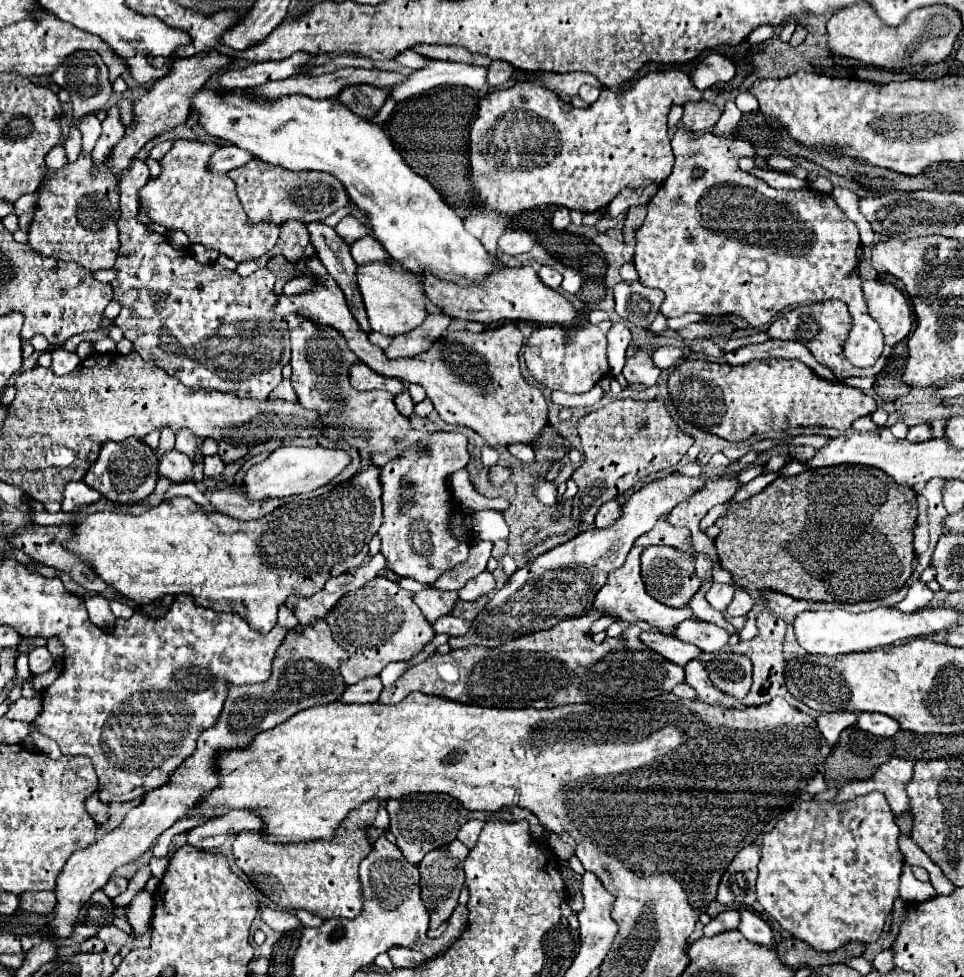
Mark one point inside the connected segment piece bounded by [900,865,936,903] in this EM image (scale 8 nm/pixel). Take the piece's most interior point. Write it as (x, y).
(911, 889)

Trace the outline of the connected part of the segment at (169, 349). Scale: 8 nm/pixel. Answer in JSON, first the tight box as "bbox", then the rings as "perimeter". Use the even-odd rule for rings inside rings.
{"bbox":[114,159,290,401],"perimeter":[[[134,159],[130,163],[130,169],[126,169],[126,173],[122,173],[122,177],[118,177],[118,195],[120,195],[120,219],[118,219],[118,233],[120,233],[120,253],[118,253],[118,261],[116,261],[116,279],[114,279],[114,299],[118,299],[122,303],[122,311],[120,315],[116,317],[116,325],[124,331],[124,337],[130,339],[134,343],[134,351],[140,353],[140,357],[144,361],[150,361],[152,365],[158,365],[160,369],[164,369],[166,373],[170,373],[172,377],[176,377],[178,381],[182,381],[184,385],[188,387],[202,387],[202,389],[216,389],[216,391],[230,391],[230,393],[238,393],[238,397],[252,397],[256,401],[266,401],[270,391],[282,381],[282,367],[290,361],[290,343],[288,343],[288,329],[286,329],[286,323],[282,321],[282,317],[276,317],[270,307],[278,301],[278,297],[274,295],[272,287],[274,287],[274,281],[276,277],[268,271],[268,269],[258,269],[256,273],[252,273],[250,277],[240,277],[236,271],[228,271],[224,267],[220,267],[218,263],[208,263],[208,265],[200,265],[188,251],[178,251],[170,245],[170,241],[158,233],[150,233],[146,229],[146,225],[142,225],[136,217],[138,217],[138,189],[148,181],[150,173],[148,173],[148,167],[144,165],[144,161],[140,159]],[[226,325],[226,327],[234,327],[234,331],[238,329],[238,333],[232,333],[230,339],[228,339],[228,329],[226,329],[226,339],[212,339],[218,335],[220,327]]]}

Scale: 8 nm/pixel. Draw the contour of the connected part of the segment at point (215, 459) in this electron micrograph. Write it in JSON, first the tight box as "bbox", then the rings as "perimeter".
{"bbox":[204,455,224,477],"perimeter":[[[212,455],[212,457],[204,459],[204,475],[206,477],[218,477],[222,471],[224,471],[224,463],[218,455]]]}

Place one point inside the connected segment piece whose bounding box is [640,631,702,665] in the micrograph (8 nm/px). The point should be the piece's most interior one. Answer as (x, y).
(674, 650)

